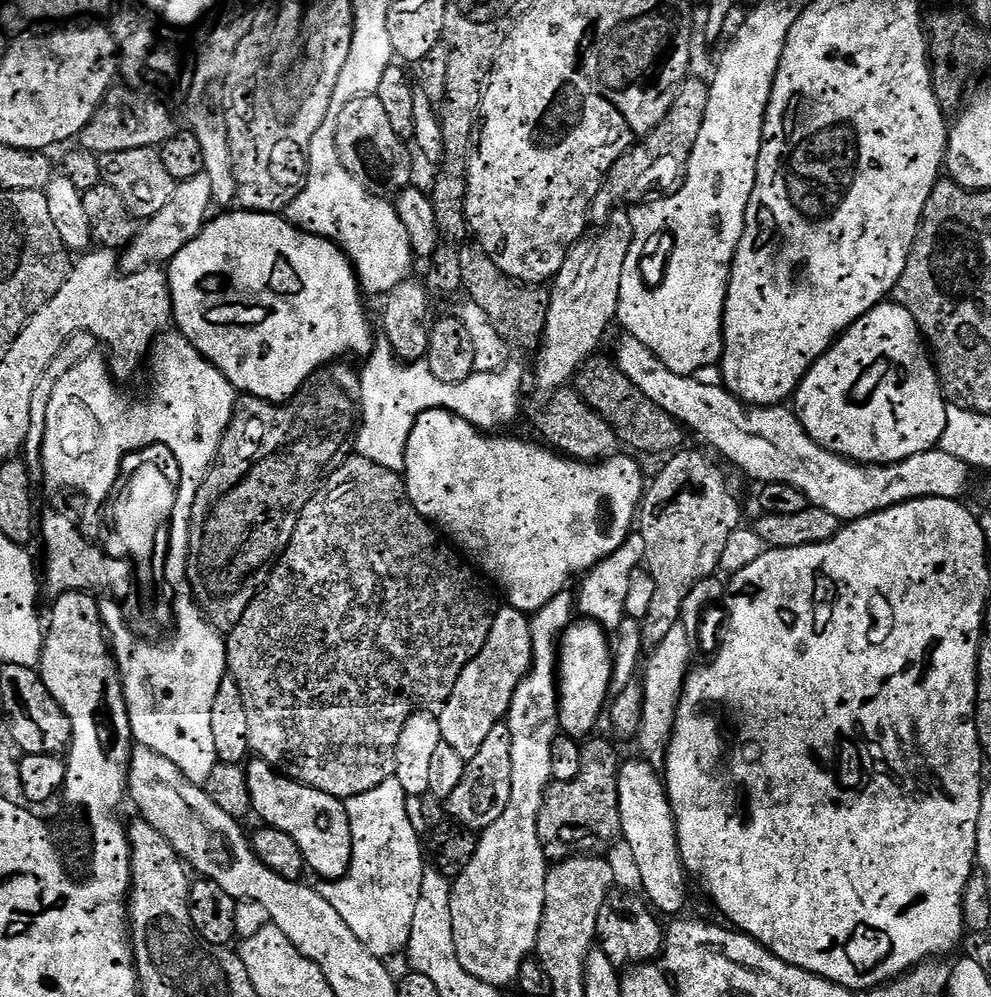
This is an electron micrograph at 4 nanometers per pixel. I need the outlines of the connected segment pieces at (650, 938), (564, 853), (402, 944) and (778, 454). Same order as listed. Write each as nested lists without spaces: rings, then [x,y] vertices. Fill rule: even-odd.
[[[625,890],[613,891],[598,914],[596,944],[617,970],[628,970],[637,964],[655,961],[664,950],[665,929],[651,904],[643,895]]]
[[[596,734],[583,741],[582,770],[578,778],[548,785],[538,814],[538,838],[547,860],[559,862],[572,856],[600,856],[621,839],[618,806],[621,763],[619,750]]]
[[[395,778],[382,782],[382,786],[374,786],[374,790],[366,790],[366,794],[351,796],[346,801],[346,807],[352,831],[352,861],[341,880],[325,883],[319,889],[322,898],[326,898],[326,902],[330,902],[330,906],[342,914],[342,922],[354,930],[354,938],[358,938],[358,942],[362,942],[370,954],[381,958],[389,958],[395,952],[403,953],[407,949],[410,926],[414,926],[414,912],[422,894],[426,848],[423,843],[420,845],[417,824],[410,822],[409,799],[406,790],[402,790],[402,782]]]
[[[624,338],[620,349],[614,353],[614,359],[620,365],[622,374],[626,374],[626,378],[630,378],[630,382],[634,382],[634,386],[638,386],[638,390],[642,390],[642,394],[650,398],[650,402],[654,402],[654,406],[666,410],[666,414],[679,420],[689,433],[697,432],[713,448],[711,451],[717,457],[725,456],[726,459],[737,464],[750,479],[760,480],[761,485],[785,484],[794,486],[794,490],[802,490],[811,507],[826,510],[842,522],[861,520],[911,500],[922,498],[960,500],[964,498],[968,487],[972,484],[973,469],[969,468],[966,462],[958,462],[958,458],[939,450],[914,454],[897,464],[857,464],[855,460],[836,456],[818,442],[814,442],[810,434],[806,434],[799,416],[791,407],[749,406],[723,386],[704,386],[696,380],[695,376],[683,376],[670,370],[666,362],[662,362],[649,348],[642,346],[642,342],[637,340]]]

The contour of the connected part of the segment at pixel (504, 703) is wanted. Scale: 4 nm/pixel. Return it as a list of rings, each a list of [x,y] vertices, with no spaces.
[[[504,606],[497,611],[486,646],[462,670],[450,698],[439,709],[440,739],[467,762],[478,754],[490,730],[508,715],[518,686],[532,669],[532,621],[517,608]]]

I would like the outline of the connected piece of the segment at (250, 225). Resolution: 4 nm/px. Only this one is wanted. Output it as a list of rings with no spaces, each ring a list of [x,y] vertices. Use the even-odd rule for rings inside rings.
[[[239,211],[236,214],[235,212],[220,214],[217,220],[216,217],[209,219],[200,233],[170,262],[172,272],[170,271],[168,277],[169,287],[172,290],[174,324],[180,335],[185,336],[236,387],[237,393],[257,396],[260,400],[269,400],[272,404],[283,404],[299,396],[317,372],[331,365],[337,358],[344,358],[347,352],[353,352],[361,358],[369,357],[373,347],[374,331],[372,332],[372,324],[364,313],[366,300],[362,295],[357,269],[343,247],[326,237],[304,231],[291,219],[275,212]]]

